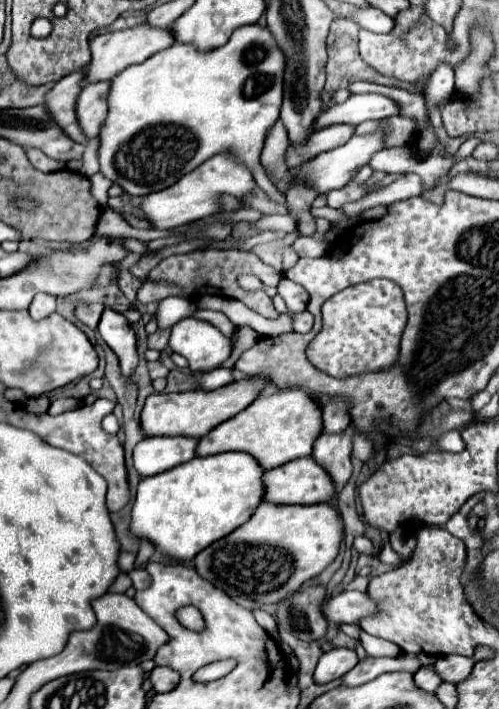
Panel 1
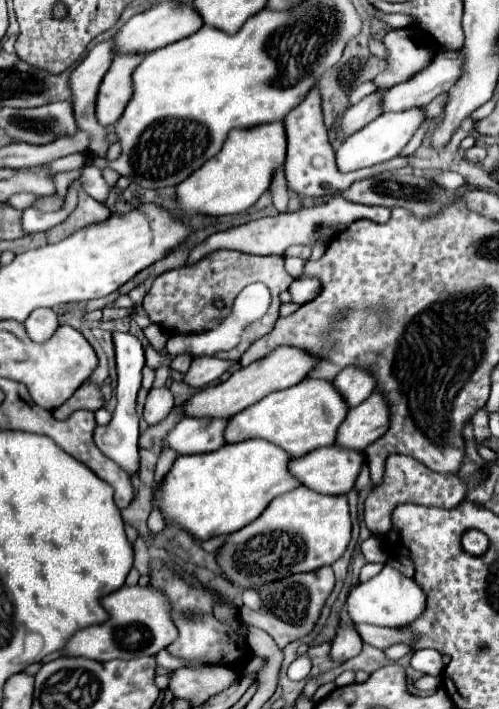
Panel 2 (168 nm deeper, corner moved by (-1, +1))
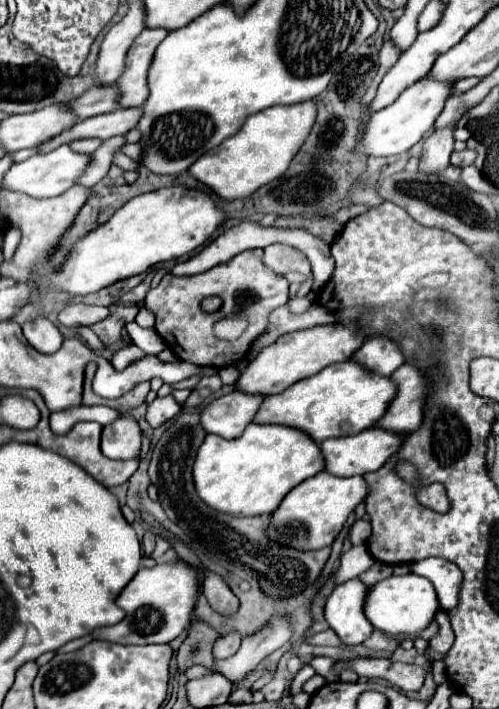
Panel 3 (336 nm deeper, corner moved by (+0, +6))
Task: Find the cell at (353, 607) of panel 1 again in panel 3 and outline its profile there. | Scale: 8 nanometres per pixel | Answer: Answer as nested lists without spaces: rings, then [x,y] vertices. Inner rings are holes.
[[[415,573],[401,575],[401,577],[391,575],[391,577],[375,583],[369,589],[367,601],[365,601],[365,615],[371,621],[371,625],[389,635],[397,635],[397,631],[403,631],[403,635],[417,637],[433,621],[437,609],[439,609],[439,601],[437,601],[431,581],[427,581],[425,577],[419,577]],[[397,607],[415,607],[415,609],[401,611]]]

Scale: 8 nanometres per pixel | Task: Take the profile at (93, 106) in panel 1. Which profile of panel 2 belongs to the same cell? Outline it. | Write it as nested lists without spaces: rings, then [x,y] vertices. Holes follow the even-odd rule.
[[[142,54],[114,56],[96,96],[96,118],[100,126],[110,128],[122,116],[124,106],[132,96],[132,72],[142,62],[142,58]]]

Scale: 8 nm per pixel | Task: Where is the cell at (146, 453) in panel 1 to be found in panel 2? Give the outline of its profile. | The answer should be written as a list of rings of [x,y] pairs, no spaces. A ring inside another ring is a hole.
[[[184,418],[164,438],[162,448],[170,448],[176,454],[204,454],[214,452],[224,444],[222,432],[228,420]]]

